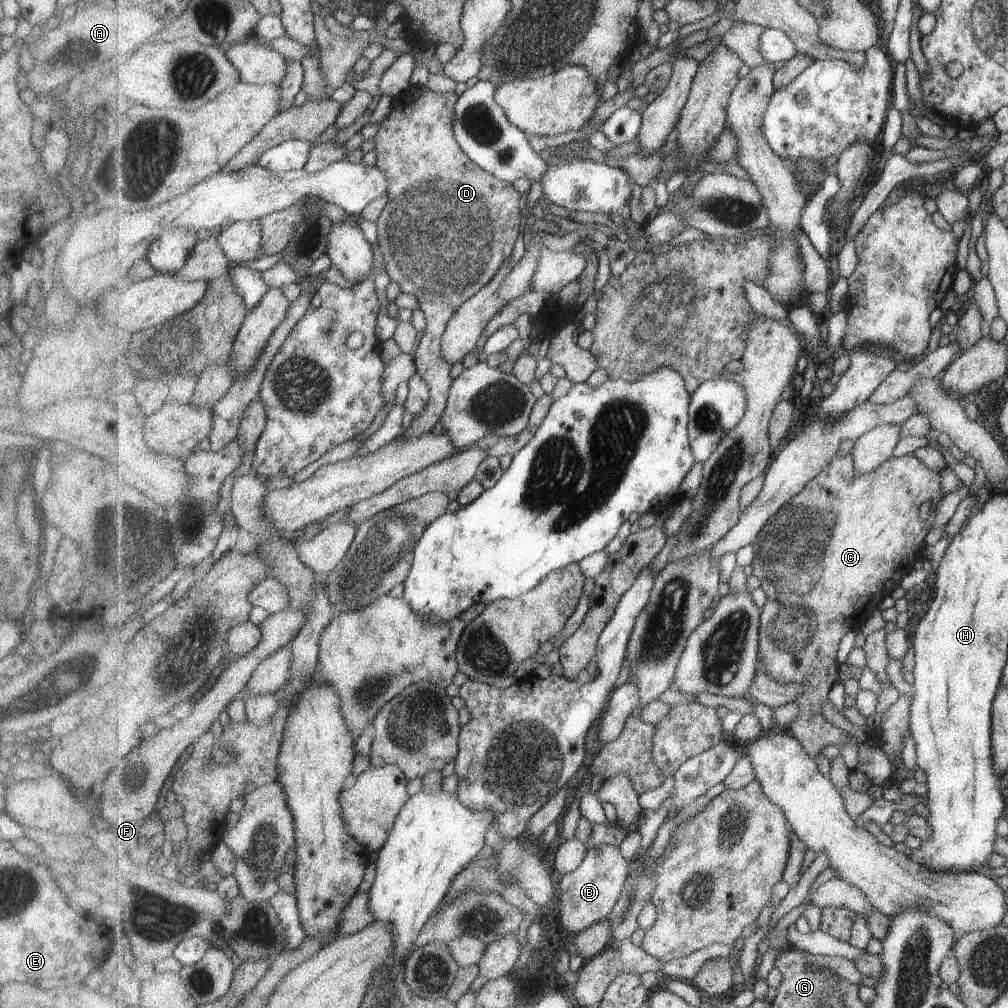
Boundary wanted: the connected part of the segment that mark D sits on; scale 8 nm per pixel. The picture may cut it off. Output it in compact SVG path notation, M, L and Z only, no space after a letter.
M430 89L415 90L413 94L419 92L420 96L409 100L409 92L405 92L401 98L395 98L393 102L393 109L395 112L391 112L389 116L381 122L379 125L379 130L374 136L376 143L376 152L378 155L378 165L377 167L387 176L389 180L389 186L387 186L387 198L389 198L390 203L386 205L384 214L380 217L380 220L376 223L378 228L378 244L380 246L381 252L383 253L383 258L385 259L385 272L389 274L389 277L400 286L400 289L403 293L409 293L414 295L420 304L420 309L426 315L428 324L426 325L424 335L420 340L420 344L414 353L415 365L418 371L418 374L427 382L427 385L430 387L430 400L427 404L427 408L421 417L414 417L411 426L404 431L404 434L407 439L415 439L416 437L422 436L424 433L431 433L433 428L439 424L439 421L443 419L443 414L446 412L446 407L448 404L448 399L450 398L450 391L454 378L451 377L451 364L447 360L443 359L442 356L442 337L446 332L448 323L451 321L451 318L457 313L457 310L470 300L479 290L482 290L493 278L497 275L497 272L501 269L501 266L514 254L514 249L516 243L519 239L519 234L521 235L521 222L523 222L523 216L521 216L521 192L515 190L515 186L509 183L508 181L503 181L497 179L493 174L490 174L489 171L485 171L481 166L478 166L465 151L462 150L462 147L459 145L459 142L454 134L454 120L451 118L453 113L456 112L456 103L459 101L459 97L455 92L442 94L435 93Z

